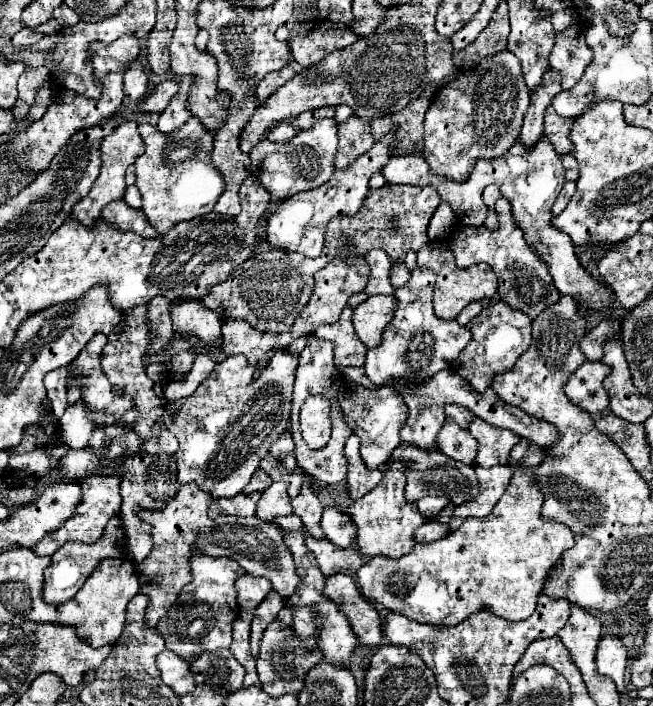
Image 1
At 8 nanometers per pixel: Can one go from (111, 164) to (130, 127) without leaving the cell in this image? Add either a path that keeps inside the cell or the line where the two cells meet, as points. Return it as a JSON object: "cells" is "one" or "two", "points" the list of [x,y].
{"cells":"one","points":[[108,151]]}

